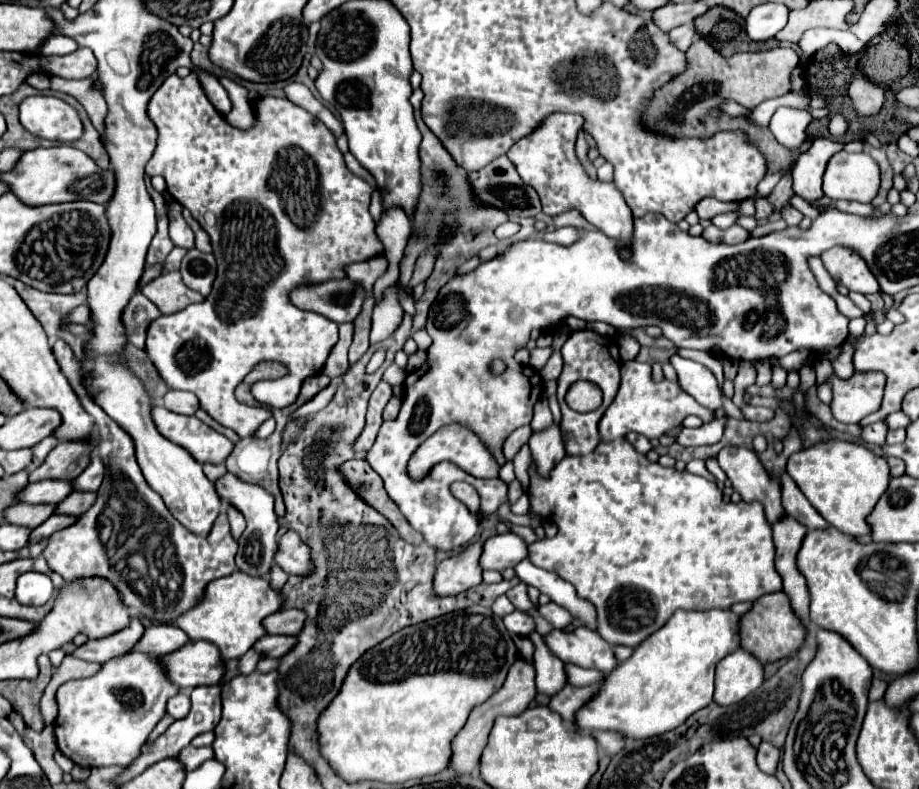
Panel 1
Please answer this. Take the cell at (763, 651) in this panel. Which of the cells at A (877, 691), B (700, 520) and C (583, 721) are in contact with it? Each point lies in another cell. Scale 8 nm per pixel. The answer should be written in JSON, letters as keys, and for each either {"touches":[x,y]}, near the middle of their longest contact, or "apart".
{"A":"apart","B":{"touches":[767,594]},"C":{"touches":[739,632]}}

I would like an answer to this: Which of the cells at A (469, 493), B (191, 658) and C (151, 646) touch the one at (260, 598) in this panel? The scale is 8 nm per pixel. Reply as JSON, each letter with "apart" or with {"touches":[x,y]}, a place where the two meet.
{"A":"apart","B":{"touches":[214,644]},"C":{"touches":[182,630]}}

